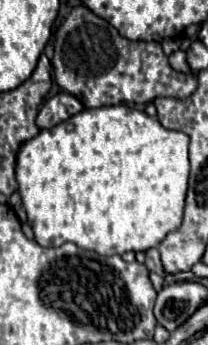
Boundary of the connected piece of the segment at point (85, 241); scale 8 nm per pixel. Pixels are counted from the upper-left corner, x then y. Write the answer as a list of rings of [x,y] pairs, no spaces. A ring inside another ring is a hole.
[[[126,105],[84,109],[54,129],[40,131],[18,151],[16,181],[28,223],[42,247],[76,243],[100,255],[122,255],[126,251],[148,251],[180,227],[188,189],[188,135],[170,131],[158,119]]]

